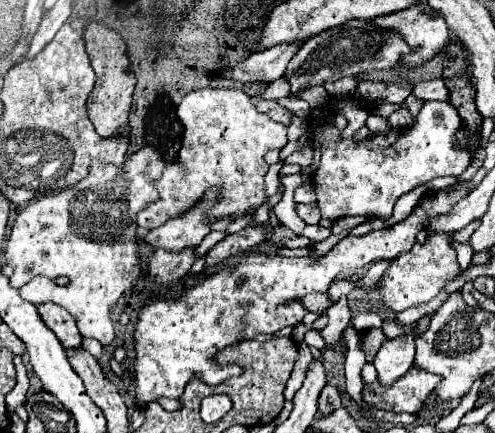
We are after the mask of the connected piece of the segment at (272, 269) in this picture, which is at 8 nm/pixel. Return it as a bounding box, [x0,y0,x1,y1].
[135,184,467,408]

